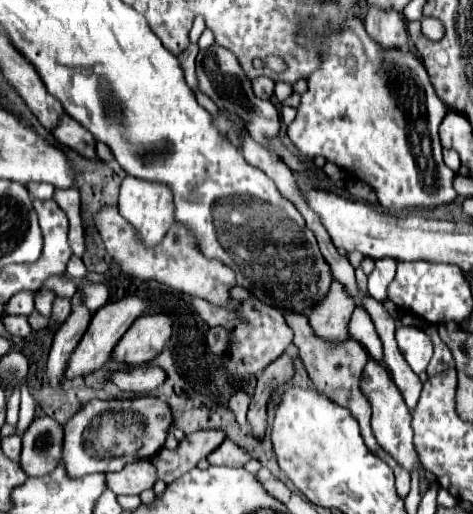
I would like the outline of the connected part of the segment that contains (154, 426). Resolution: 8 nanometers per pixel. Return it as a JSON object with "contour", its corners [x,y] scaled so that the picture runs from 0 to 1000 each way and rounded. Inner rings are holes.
{"contour":[[[334,772],[283,776],[195,776],[135,827],[131,901],[140,924],[161,932],[186,920],[254,916],[266,901],[317,893],[347,870],[351,835],[364,827],[359,792]]]}

